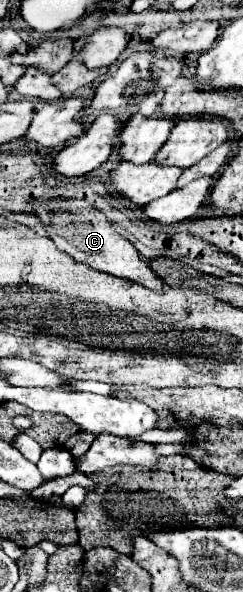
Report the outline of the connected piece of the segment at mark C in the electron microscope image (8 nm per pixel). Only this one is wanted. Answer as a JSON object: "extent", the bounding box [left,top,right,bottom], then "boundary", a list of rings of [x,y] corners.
{"extent":[35,200,163,290],"boundary":[[[49,200],[35,210],[37,218],[43,222],[45,230],[49,232],[49,238],[57,244],[61,252],[67,252],[75,262],[87,264],[99,272],[123,278],[123,280],[133,280],[145,288],[163,290],[163,282],[159,276],[151,270],[147,260],[135,250],[135,246],[125,240],[121,234],[115,232],[115,228],[109,224],[105,214],[95,210],[89,202],[85,200]]]}

